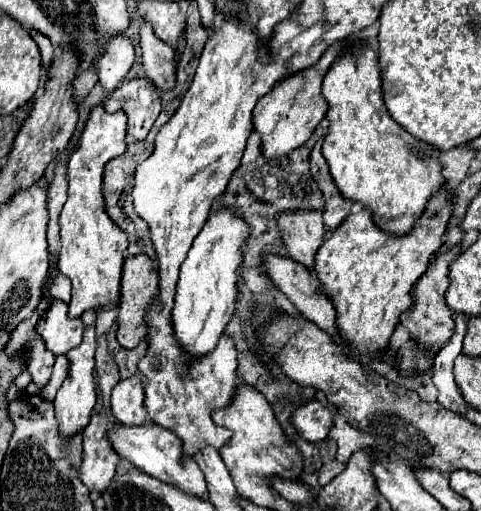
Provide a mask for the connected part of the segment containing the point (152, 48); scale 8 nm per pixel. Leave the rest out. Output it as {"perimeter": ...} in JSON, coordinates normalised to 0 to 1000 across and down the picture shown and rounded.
{"perimeter":[[[312,47],[291,55],[291,94],[295,94],[295,129],[304,149],[333,176],[366,172],[366,98],[345,82],[328,78]]]}

